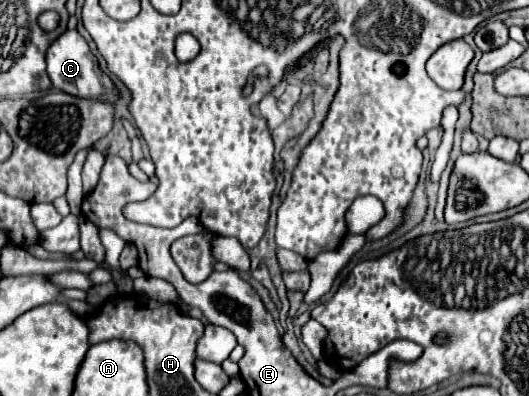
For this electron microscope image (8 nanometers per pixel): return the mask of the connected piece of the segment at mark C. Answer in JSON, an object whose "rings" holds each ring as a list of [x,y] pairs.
{"rings":[[[66,30],[50,48],[46,54],[48,62],[48,76],[52,80],[52,86],[56,90],[62,90],[72,96],[80,98],[94,98],[94,100],[112,100],[116,96],[114,84],[104,72],[98,68],[96,58],[90,54],[90,48],[86,40],[78,34],[78,30]]]}

